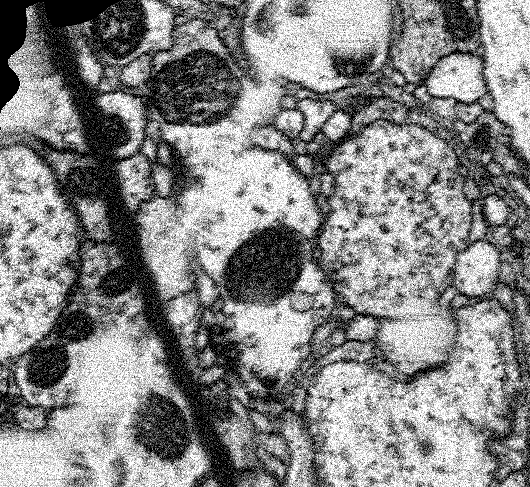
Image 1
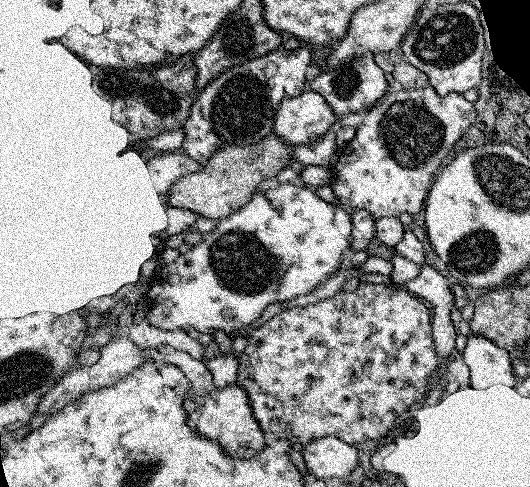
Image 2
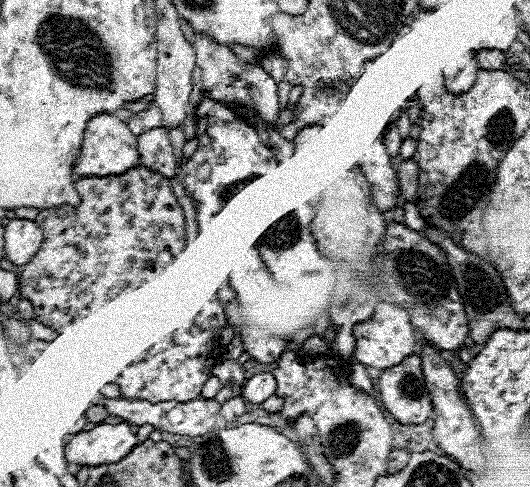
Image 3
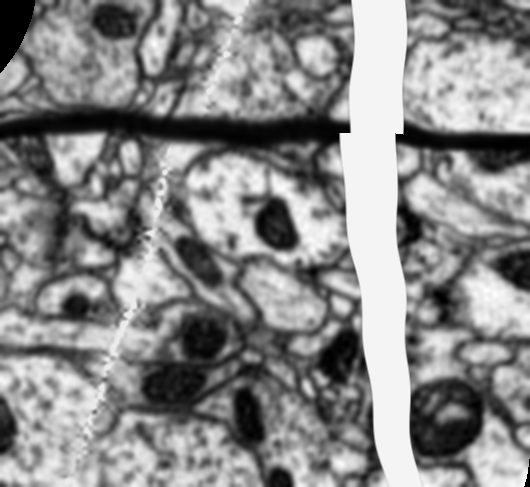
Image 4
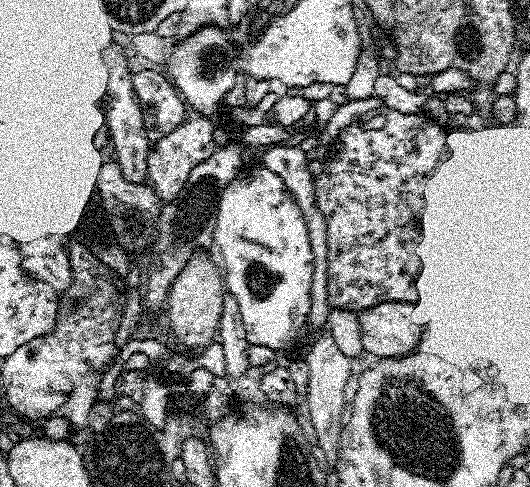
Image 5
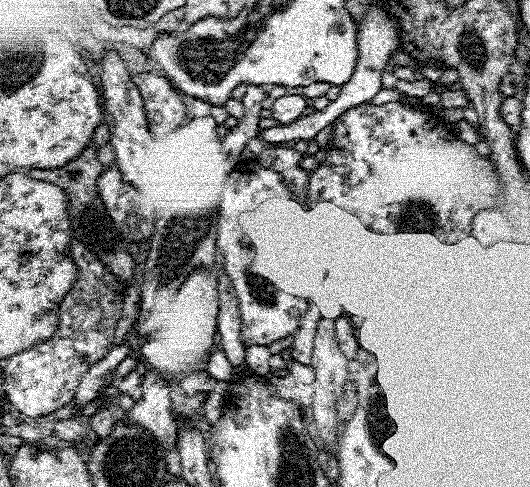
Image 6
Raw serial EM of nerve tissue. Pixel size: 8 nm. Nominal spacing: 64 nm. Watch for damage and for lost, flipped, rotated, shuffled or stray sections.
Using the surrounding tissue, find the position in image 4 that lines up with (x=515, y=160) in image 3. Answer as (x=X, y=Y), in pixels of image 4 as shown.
(x=252, y=480)

